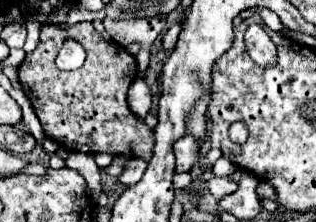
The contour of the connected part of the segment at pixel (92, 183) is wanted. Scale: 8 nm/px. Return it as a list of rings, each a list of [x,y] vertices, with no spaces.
[[[71,152],[67,160],[65,160],[65,165],[73,170],[77,170],[85,178],[89,197],[97,202],[103,189],[101,172],[94,160],[94,155]]]

